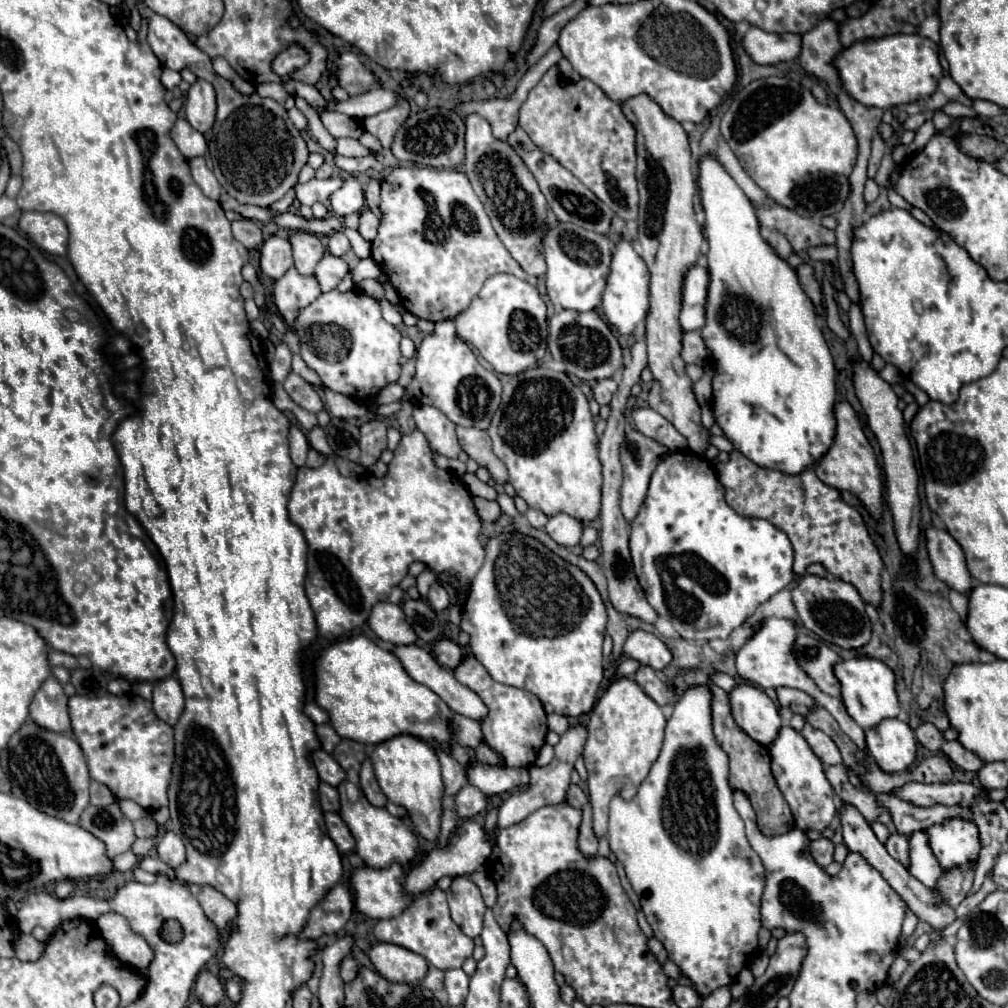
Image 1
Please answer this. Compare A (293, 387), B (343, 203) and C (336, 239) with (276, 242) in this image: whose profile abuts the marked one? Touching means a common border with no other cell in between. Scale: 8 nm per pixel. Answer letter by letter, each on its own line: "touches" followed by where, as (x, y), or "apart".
A: apart
B: apart
C: apart

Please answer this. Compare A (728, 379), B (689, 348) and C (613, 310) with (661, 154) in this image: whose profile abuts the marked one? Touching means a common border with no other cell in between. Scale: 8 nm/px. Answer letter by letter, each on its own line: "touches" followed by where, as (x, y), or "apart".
A: touches (696, 184)
B: touches (680, 349)
C: touches (648, 284)

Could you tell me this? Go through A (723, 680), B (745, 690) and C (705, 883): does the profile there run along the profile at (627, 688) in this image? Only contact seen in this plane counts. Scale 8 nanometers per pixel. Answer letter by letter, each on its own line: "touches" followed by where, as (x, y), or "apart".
A: apart
B: apart
C: touches (640, 784)

